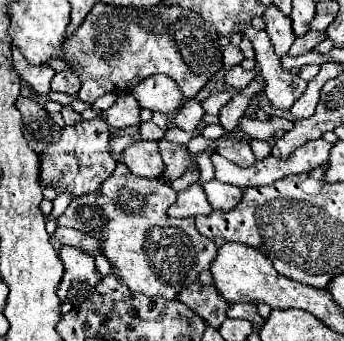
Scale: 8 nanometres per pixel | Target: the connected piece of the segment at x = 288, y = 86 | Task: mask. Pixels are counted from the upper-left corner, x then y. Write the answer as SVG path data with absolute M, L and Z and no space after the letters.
M248 25L242 31L244 37L248 37L256 51L256 61L260 65L260 75L266 83L266 97L272 103L272 107L280 111L290 111L294 101L306 91L306 81L298 75L292 75L290 71L284 71L280 65L280 57L270 47L270 39L266 31L258 31L252 25Z

